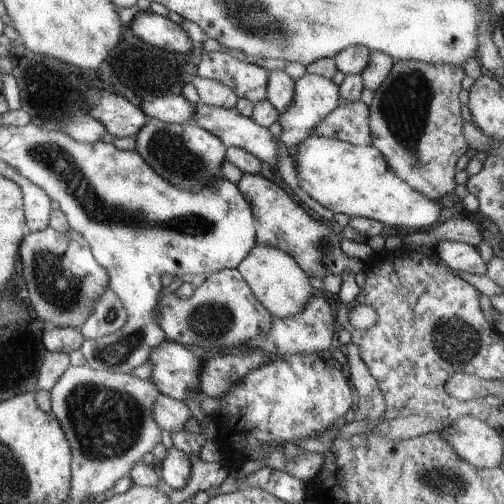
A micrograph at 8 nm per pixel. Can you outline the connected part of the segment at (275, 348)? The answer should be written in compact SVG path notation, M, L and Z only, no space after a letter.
M316 293L306 303L306 308L298 314L278 318L273 317L272 326L265 335L249 342L249 348L260 349L268 354L285 355L292 353L322 354L325 350L332 350L336 343L338 326L333 312L333 306L326 301L323 293Z

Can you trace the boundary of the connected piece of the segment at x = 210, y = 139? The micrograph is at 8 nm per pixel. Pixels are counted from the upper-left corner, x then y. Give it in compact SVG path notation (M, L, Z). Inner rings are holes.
M149 118L138 131L135 141L135 150L158 175L187 191L201 191L222 177L221 166L227 146L194 123L167 123Z

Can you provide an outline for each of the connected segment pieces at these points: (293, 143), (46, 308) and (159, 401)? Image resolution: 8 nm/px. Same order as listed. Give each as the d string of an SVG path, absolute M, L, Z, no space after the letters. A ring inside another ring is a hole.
M307 72L302 78L296 79L294 84L292 104L290 104L284 112L279 113L277 121L282 127L278 139L282 140L287 146L295 164L300 143L306 140L310 135L314 135L314 127L338 106L341 94L339 86L336 85L332 79L318 76L314 73Z
M48 226L41 231L33 233L28 231L21 240L18 250L19 268L29 292L34 319L52 322L55 327L81 327L94 308L95 302L109 287L109 274L98 264L87 240L79 232L70 228L66 232L56 232L54 228Z
M160 393L152 405L152 416L161 430L178 432L192 417L191 410L184 401Z

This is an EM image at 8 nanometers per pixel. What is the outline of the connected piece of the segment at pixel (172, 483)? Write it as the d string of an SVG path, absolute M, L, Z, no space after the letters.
M172 447L167 450L164 459L159 460L161 464L161 482L168 490L180 490L188 482L191 473L191 462L189 456L181 450Z

